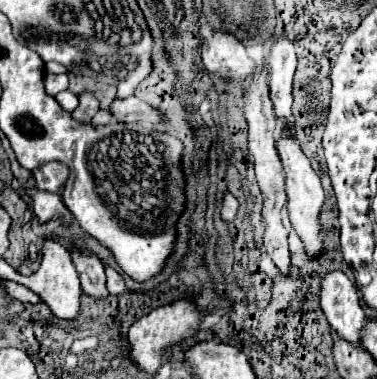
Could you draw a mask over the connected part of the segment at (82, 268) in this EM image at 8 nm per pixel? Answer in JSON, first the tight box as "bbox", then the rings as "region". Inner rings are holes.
{"bbox":[71,250,109,298],"region":[[[73,250],[71,258],[77,268],[83,292],[93,298],[107,298],[109,292],[105,288],[105,270],[97,256],[89,250]]]}

